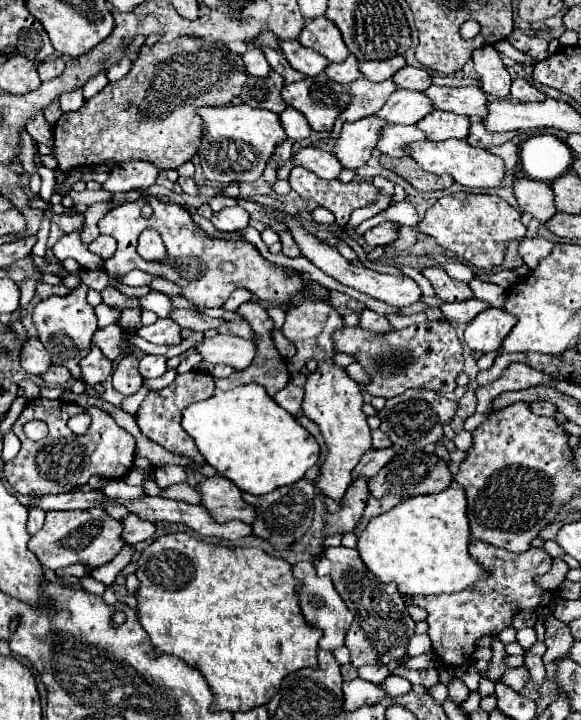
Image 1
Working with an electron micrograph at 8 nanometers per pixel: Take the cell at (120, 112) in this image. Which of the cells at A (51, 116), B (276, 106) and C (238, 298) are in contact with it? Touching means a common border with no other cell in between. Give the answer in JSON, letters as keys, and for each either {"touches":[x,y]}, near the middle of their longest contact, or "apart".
{"A":{"touches":[57,119]},"B":{"touches":[241,86]},"C":"apart"}

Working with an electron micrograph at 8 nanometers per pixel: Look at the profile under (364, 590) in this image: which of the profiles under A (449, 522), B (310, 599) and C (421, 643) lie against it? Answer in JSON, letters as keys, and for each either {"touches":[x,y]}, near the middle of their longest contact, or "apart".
{"A":{"touches":[377,577]},"B":{"touches":[338,596]},"C":{"touches":[408,643]}}

